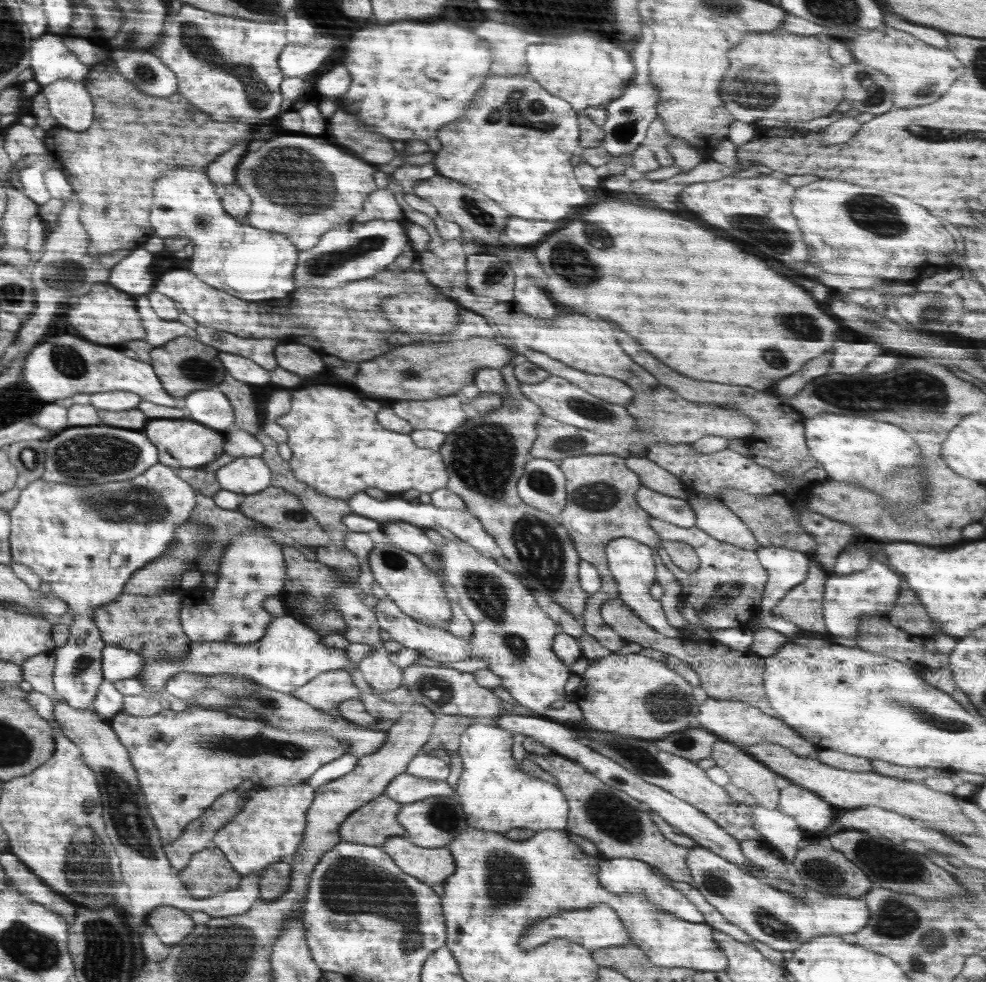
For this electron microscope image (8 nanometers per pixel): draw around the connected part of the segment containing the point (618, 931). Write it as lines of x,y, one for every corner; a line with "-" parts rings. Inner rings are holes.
595,904
594,907
590,908
559,912
529,926
524,934
523,938
518,941
518,948
522,948
522,950
534,950
534,948
558,937
571,940
570,942
574,942
590,952
612,946
626,945
632,941
626,932
624,923
608,904

